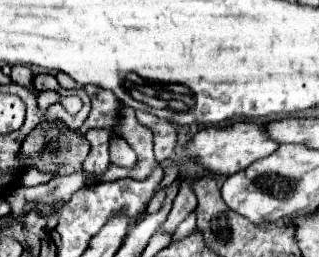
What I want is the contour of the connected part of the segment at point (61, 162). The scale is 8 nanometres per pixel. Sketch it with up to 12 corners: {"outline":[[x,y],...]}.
{"outline":[[42,123],[22,143],[30,167],[72,175],[90,151],[76,131]]}

